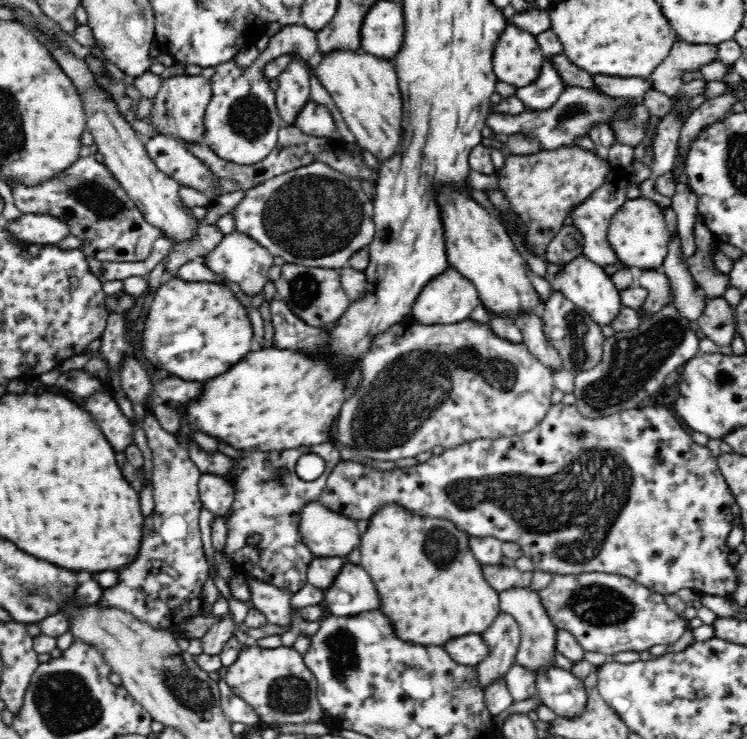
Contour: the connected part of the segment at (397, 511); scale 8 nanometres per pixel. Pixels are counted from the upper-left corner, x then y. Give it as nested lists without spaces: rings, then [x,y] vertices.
[[[386,505],[378,512],[368,523],[368,528],[364,534],[361,535],[360,540],[360,555],[361,566],[368,572],[371,580],[374,580],[374,587],[380,596],[380,610],[384,612],[384,616],[390,618],[390,624],[393,626],[396,637],[400,641],[412,643],[412,645],[444,647],[449,641],[465,636],[465,635],[482,635],[484,630],[488,628],[495,621],[495,618],[500,614],[501,608],[499,607],[499,592],[490,587],[482,575],[482,564],[478,559],[472,555],[470,551],[470,536],[460,531],[456,524],[445,519],[432,519],[430,517],[420,517],[412,515],[406,511],[402,506]]]

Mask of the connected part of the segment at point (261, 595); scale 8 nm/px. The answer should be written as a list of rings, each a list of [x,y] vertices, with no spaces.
[[[250,575],[245,576],[247,584],[252,591],[251,601],[254,608],[265,614],[267,622],[276,626],[288,626],[291,624],[292,611],[290,611],[290,600],[293,593],[262,583]]]

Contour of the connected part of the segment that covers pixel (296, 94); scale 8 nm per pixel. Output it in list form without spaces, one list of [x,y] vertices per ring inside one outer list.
[[[292,53],[290,66],[277,76],[279,85],[275,92],[275,104],[280,117],[288,124],[294,124],[300,109],[310,100],[310,76],[307,62]]]

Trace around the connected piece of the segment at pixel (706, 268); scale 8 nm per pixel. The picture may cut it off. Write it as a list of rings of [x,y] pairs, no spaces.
[[[699,213],[697,218],[693,228],[696,250],[687,256],[688,268],[697,286],[709,299],[720,298],[730,286],[729,274],[716,268],[709,253],[709,245],[715,240],[715,236],[704,224]]]

